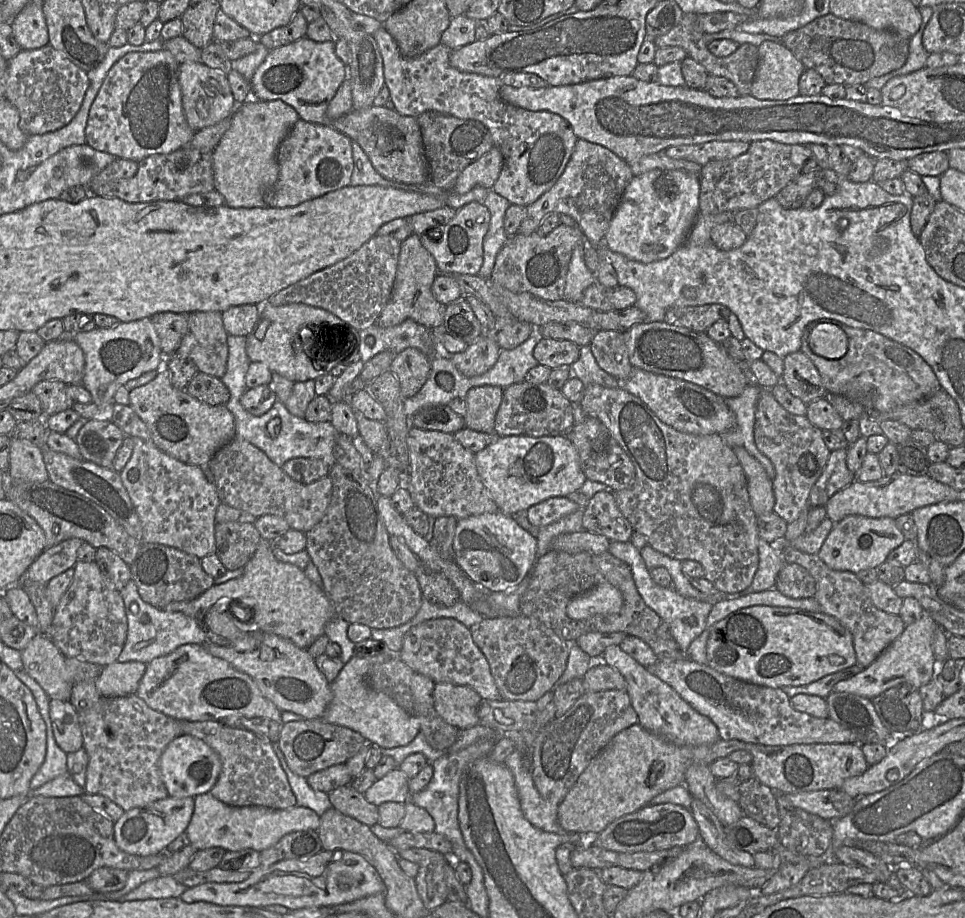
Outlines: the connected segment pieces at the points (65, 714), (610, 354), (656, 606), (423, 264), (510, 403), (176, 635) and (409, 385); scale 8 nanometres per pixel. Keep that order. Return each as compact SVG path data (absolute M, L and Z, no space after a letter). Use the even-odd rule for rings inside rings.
M50 699L49 714L57 745L65 753L83 748L78 713L70 701Z
M599 330L594 332L590 343L592 354L600 368L620 382L625 381L634 368L629 361L624 335L624 332Z
M611 541L608 550L613 556L630 566L636 588L644 602L659 615L662 621L670 625L673 640L678 644L681 651L686 652L693 640L706 629L706 620L713 605L683 597L676 592L673 586L662 587L656 584L652 579L650 571L646 567L640 550L635 547L631 541Z
M411 234L401 242L391 296L380 314L377 324L382 327L392 327L411 319L429 329L442 326L446 305L438 302L432 293L432 284L438 273L435 259L424 248L418 235Z
M520 382L503 389L503 397L495 417L496 436L527 435L531 437L567 435L574 426L572 403L547 383Z
M133 579L128 581L120 593L124 601L128 630L124 647L117 662L137 661L148 664L157 657L173 652L181 645L208 643L205 631L193 618L180 612L168 612L156 608L143 601ZM144 615L150 618L147 624L141 622L141 617Z
M407 348L395 355L389 370L399 380L401 394L407 399L417 394L426 382L431 360L419 349Z

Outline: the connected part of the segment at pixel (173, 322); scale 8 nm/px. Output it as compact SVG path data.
M162 312L150 320L159 337L162 354L164 357L173 356L188 332L188 314Z

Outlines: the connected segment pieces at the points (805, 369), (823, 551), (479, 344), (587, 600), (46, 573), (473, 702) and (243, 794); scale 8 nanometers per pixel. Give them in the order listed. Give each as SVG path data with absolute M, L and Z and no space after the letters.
M801 350L783 358L782 383L789 392L809 404L827 394L819 371Z
M850 515L834 524L817 555L833 570L858 573L864 569L876 568L885 562L888 554L904 540L905 537L898 529L894 518Z
M483 331L483 334L468 344L464 351L449 357L462 375L474 377L482 375L492 368L500 352L501 349L498 344Z
M602 583L574 597L567 605L570 618L581 620L595 615L618 613L623 606L619 589L609 583Z
M68 539L46 548L29 566L23 577L47 584L52 578L73 568L78 561L77 551L84 543L81 539Z
M448 682L435 683L434 708L448 724L468 729L479 723L478 710L483 702L472 688Z
M178 721L184 735L202 740L221 759L221 773L209 792L213 797L234 807L261 806L287 809L296 805L296 798L287 775L270 741L252 732L226 726L220 721Z

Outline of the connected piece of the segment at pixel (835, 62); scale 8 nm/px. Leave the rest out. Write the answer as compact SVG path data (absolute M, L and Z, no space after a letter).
M829 13L807 25L783 35L780 43L785 46L805 69L815 70L826 84L843 86L864 85L868 81L901 68L907 61L911 38L893 30L874 29L862 22L845 20Z

